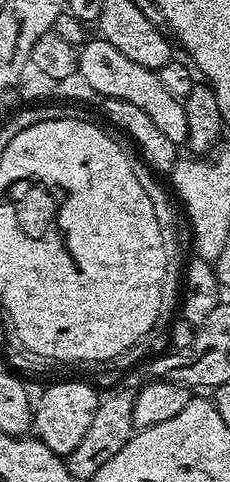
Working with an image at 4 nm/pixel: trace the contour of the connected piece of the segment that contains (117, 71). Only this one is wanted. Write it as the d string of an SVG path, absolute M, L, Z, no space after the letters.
M89 39L79 49L79 79L84 79L100 95L100 98L121 100L138 106L138 110L144 111L150 117L150 122L154 122L154 126L162 130L167 140L178 146L183 145L188 138L184 101L174 98L174 94L169 94L164 89L159 71L146 66L138 66L138 62L130 62L130 58L122 54L122 50L114 50L114 46L110 46L108 40L95 39Z

